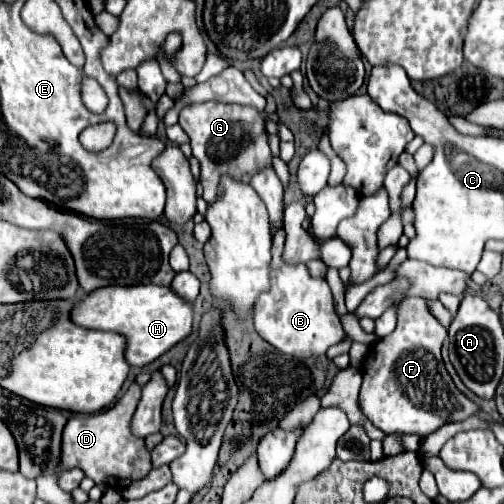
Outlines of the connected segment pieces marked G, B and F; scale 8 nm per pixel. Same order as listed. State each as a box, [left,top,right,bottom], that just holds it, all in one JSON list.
[[179,102,271,202],[255,232,347,358],[359,298,479,436]]

